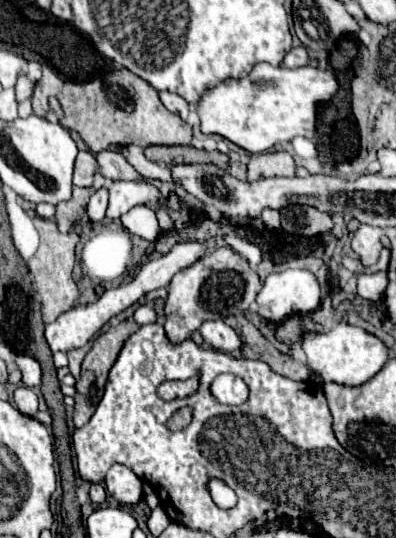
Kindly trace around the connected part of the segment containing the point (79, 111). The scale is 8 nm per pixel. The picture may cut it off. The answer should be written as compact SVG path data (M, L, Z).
M44 66L44 74L40 82L34 86L32 106L36 116L44 116L48 110L48 96L56 96L62 104L64 118L62 126L68 130L76 130L92 152L106 150L110 146L128 146L136 144L142 148L148 146L190 146L192 144L192 128L170 110L158 98L158 90L154 90L148 82L132 74L130 70L114 70L102 78L92 82L74 84L62 80L56 72Z

